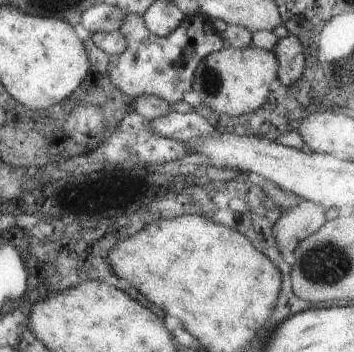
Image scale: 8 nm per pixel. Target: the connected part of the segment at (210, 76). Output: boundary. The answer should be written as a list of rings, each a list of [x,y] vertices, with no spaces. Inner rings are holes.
[[[224,46],[222,50],[208,54],[197,66],[193,78],[193,89],[202,98],[202,104],[208,105],[218,113],[238,116],[260,108],[266,101],[270,90],[270,83],[277,78],[277,58],[272,51],[247,46],[237,49]]]

